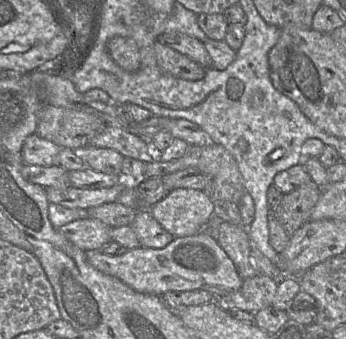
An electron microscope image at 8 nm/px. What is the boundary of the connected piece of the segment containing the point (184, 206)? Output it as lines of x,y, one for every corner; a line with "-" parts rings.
177,188
149,210
167,232
180,238
207,226
214,216
214,203
203,190

